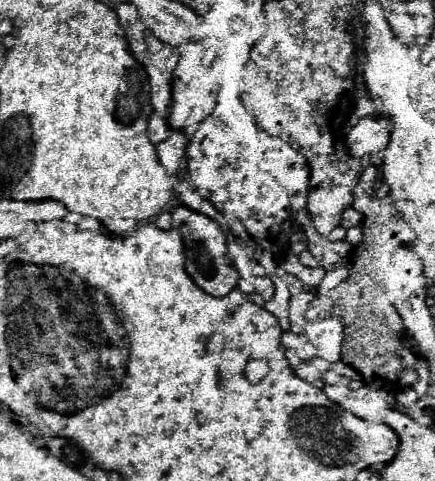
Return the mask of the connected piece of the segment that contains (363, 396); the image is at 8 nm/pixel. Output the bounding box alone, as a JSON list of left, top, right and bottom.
[323,386,399,422]

